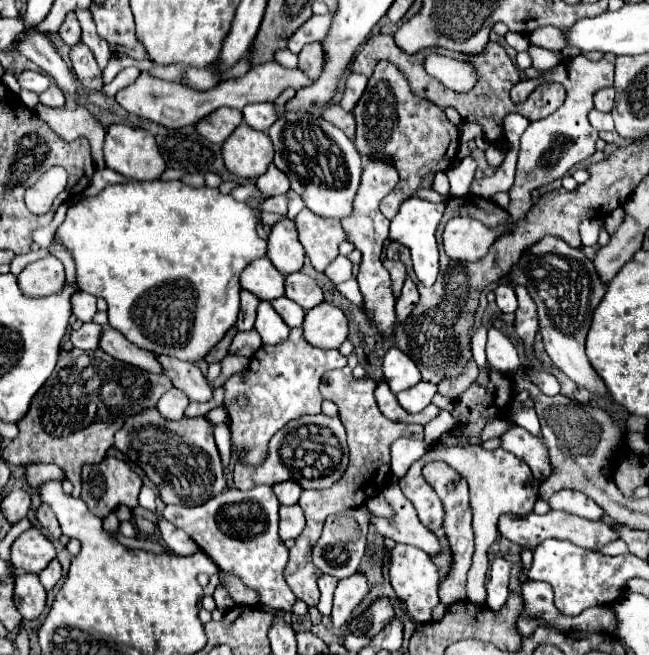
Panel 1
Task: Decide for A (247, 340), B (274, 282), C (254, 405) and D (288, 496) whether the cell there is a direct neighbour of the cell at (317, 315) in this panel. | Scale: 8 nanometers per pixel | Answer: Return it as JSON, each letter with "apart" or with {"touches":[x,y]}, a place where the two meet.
{"A":"apart","B":"apart","C":{"touches":[315,345]},"D":"apart"}

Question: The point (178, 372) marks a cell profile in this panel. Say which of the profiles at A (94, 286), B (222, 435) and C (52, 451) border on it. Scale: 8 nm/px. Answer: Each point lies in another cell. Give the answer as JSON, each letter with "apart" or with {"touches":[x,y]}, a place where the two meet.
{"A":{"touches":[176,357]},"B":"apart","C":{"touches":[169,378]}}

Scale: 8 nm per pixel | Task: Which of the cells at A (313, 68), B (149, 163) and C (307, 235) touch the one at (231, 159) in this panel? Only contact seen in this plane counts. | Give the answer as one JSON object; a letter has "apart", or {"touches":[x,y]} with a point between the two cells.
{"A":"apart","B":"apart","C":"apart"}

